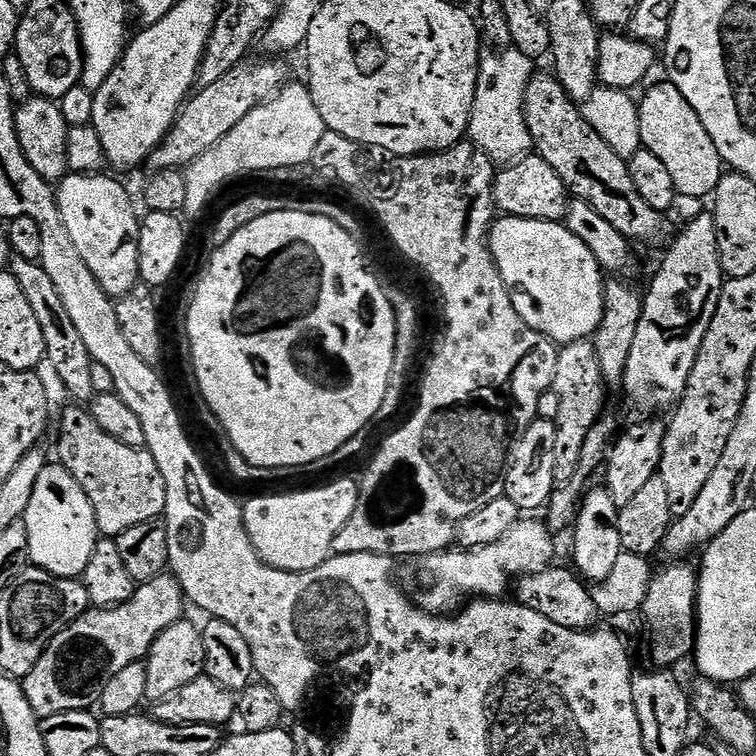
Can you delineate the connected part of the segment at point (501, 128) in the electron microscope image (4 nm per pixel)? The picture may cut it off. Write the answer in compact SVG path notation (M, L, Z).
M513 47L488 50L480 57L478 86L467 139L481 148L497 165L507 166L533 151L530 130L524 117L524 95L533 74L534 62Z

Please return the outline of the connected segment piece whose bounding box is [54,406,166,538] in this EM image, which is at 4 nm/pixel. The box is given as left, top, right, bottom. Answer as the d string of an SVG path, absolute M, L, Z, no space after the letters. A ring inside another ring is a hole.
M72 407L76 408L66 409L60 420L60 437L56 440L54 456L72 475L74 482L78 482L82 490L86 490L86 498L90 498L90 506L94 506L97 533L104 538L115 538L130 530L130 526L142 526L142 522L161 519L166 506L166 478L162 478L162 470L158 470L158 462L154 462L147 447L125 446L122 442L110 438L110 434L106 434L106 430L102 430L102 426L94 422L87 407Z

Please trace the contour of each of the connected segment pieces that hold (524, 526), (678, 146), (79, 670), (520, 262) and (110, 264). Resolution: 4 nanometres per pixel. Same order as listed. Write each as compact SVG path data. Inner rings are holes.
M522 518L514 530L510 530L510 534L498 538L498 542L490 546L449 550L423 557L419 561L420 573L416 576L420 593L414 596L415 603L429 614L452 614L469 598L503 597L504 591L507 588L509 591L510 585L517 578L540 572L553 563L552 555L556 548L552 540L554 536L549 532L547 523L540 521L539 524L536 518Z
M670 82L656 84L644 97L639 97L640 143L655 154L672 175L677 193L708 198L715 193L726 165L718 154L718 146L706 134L702 118L694 114L694 106L682 98L682 90Z
M165 574L139 585L136 593L118 606L93 607L82 613L50 641L42 658L38 658L34 670L30 670L30 674L23 677L24 693L37 717L53 716L70 710L87 712L93 706L99 705L102 690L106 690L106 682L110 682L110 678L114 678L114 674L119 674L124 667L141 663L147 657L150 646L156 641L158 634L174 626L174 622L178 622L185 615L184 608L186 609L186 597L179 582L175 576Z
M501 215L488 234L488 249L492 251L494 262L502 274L502 282L506 282L508 293L520 315L553 344L578 344L587 341L598 330L598 322L602 322L604 313L606 276L594 254L590 254L586 242L574 235L567 223Z
M69 174L59 181L55 189L58 210L66 230L70 233L82 262L90 266L90 274L102 286L107 296L119 298L130 294L141 283L138 270L138 238L141 217L128 197L128 192L108 174L77 176Z

